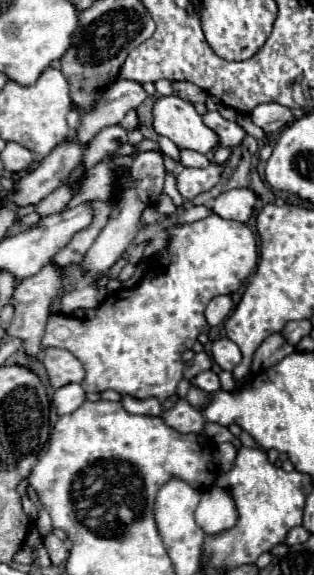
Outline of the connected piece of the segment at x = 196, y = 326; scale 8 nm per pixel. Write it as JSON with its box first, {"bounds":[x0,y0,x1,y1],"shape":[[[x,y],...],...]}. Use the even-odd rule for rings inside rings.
{"bounds":[42,216,256,402],"shape":[[[208,216],[194,224],[180,228],[168,228],[170,244],[166,252],[168,264],[150,264],[144,278],[132,288],[120,288],[112,292],[96,310],[92,320],[74,318],[66,314],[50,314],[46,322],[46,334],[42,346],[56,346],[70,350],[84,366],[86,374],[80,386],[86,392],[116,390],[120,394],[130,394],[134,398],[158,398],[164,402],[176,392],[182,380],[182,352],[190,350],[200,332],[208,332],[210,326],[204,318],[206,304],[218,294],[232,294],[256,268],[256,240],[254,234],[234,220],[224,220],[220,216]]]}

